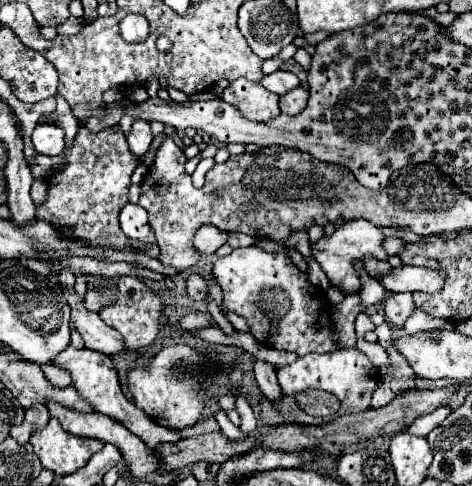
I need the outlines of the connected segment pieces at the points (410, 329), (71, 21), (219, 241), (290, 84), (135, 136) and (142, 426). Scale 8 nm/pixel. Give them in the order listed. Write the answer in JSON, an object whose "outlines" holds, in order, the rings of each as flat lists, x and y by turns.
{"outlines":[[[415,309,404,325,406,334,414,334,422,330,433,329,455,329,455,324,446,319,439,319,429,316,420,309]],[[69,17,65,23,61,23,61,25,57,27,57,31,59,31,59,33,65,33,65,35,73,35,73,33,79,33,83,25,85,25,83,19,79,19,79,17]],[[212,225,200,227,193,238,197,251,205,254,214,254,226,241,226,234]],[[279,69,279,71,271,73,271,75,267,75,267,77,261,81,261,85,263,85,267,91,273,91,273,93,277,93,277,95,283,95,283,93,295,89,295,87,299,85,299,79,297,79,297,75,293,75,291,71,281,71,281,69]],[[135,121,133,123,133,129,131,133,127,135,127,143,131,147,131,151,141,157,149,151,151,143,153,143,153,133,151,133,151,127,149,123,143,123,143,121]],[[69,345,65,351,61,351,61,355,57,355,57,359,53,361,53,365,61,365,65,369,69,369,71,377,73,377,73,385,75,389,79,391,79,395,87,401,91,401,91,405,95,407,95,411,99,413,105,413,117,421,121,421,123,425,127,425,137,437,141,437,149,447,157,447,157,443,175,443,175,441,181,441,183,435,175,433,175,431,169,431,169,429,163,429,159,425,155,425,151,419,147,419,143,415,143,411,139,411,135,407,135,403,127,401,123,391,121,391,121,385,119,385,119,377,117,377,117,369,111,361,111,357,99,353,99,351,93,351,93,349,77,349,73,345]]]}

